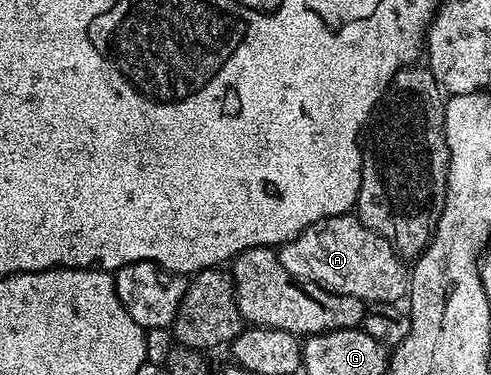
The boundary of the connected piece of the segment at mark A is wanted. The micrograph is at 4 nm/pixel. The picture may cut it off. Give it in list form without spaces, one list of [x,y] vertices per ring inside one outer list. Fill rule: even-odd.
[[[353,216],[328,217],[319,223],[311,223],[311,227],[303,230],[293,241],[287,241],[280,246],[279,256],[283,267],[287,267],[291,275],[300,277],[302,281],[313,281],[332,293],[358,297],[360,301],[366,303],[400,302],[409,291],[411,273],[406,262],[398,257],[391,243],[383,239],[376,228],[368,229],[359,218]]]

